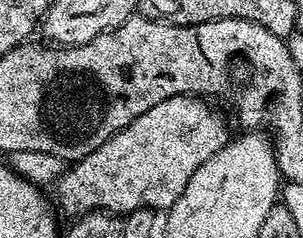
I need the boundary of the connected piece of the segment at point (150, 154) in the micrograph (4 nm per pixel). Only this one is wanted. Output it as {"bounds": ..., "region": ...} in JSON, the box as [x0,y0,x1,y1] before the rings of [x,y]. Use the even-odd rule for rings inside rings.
{"bounds":[56,95,230,217],"region":[[[175,95],[154,109],[146,109],[130,125],[126,125],[117,135],[111,135],[94,153],[85,159],[77,159],[64,176],[57,178],[56,199],[60,207],[71,217],[79,217],[88,211],[107,211],[109,213],[127,213],[139,207],[169,209],[178,201],[190,181],[191,175],[207,158],[218,153],[230,139],[228,127],[218,112],[212,111],[213,104],[195,95]]]}

